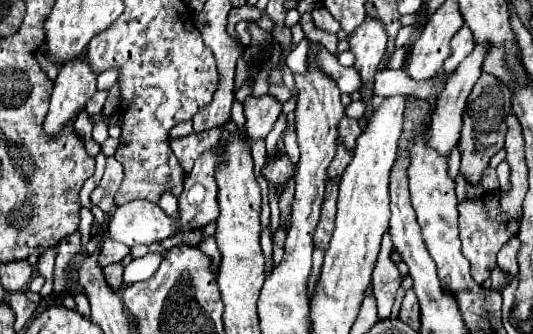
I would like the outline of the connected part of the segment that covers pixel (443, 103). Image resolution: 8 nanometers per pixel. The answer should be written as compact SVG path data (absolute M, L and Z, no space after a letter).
M475 44L473 52L455 68L455 74L451 74L451 78L447 80L445 88L441 90L439 98L437 98L437 104L433 108L433 114L431 114L431 130L429 130L429 146L435 148L439 154L449 154L451 148L457 144L459 140L459 134L461 134L461 114L463 114L463 108L465 108L465 102L467 102L467 96L471 92L471 88L475 86L477 78L481 76L481 66L483 66L483 60L489 52L491 44Z

